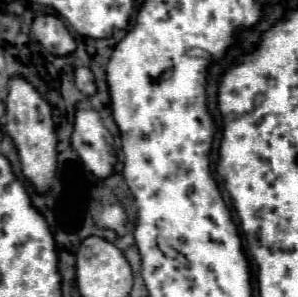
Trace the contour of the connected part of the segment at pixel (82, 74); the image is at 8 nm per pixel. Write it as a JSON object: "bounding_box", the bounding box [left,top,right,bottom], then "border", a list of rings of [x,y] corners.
{"bounding_box":[75,67,97,97],"border":[[[79,67],[75,71],[75,85],[87,97],[97,93],[97,87],[95,87],[95,81],[93,81],[93,73],[89,69],[85,69],[85,67]]]}

